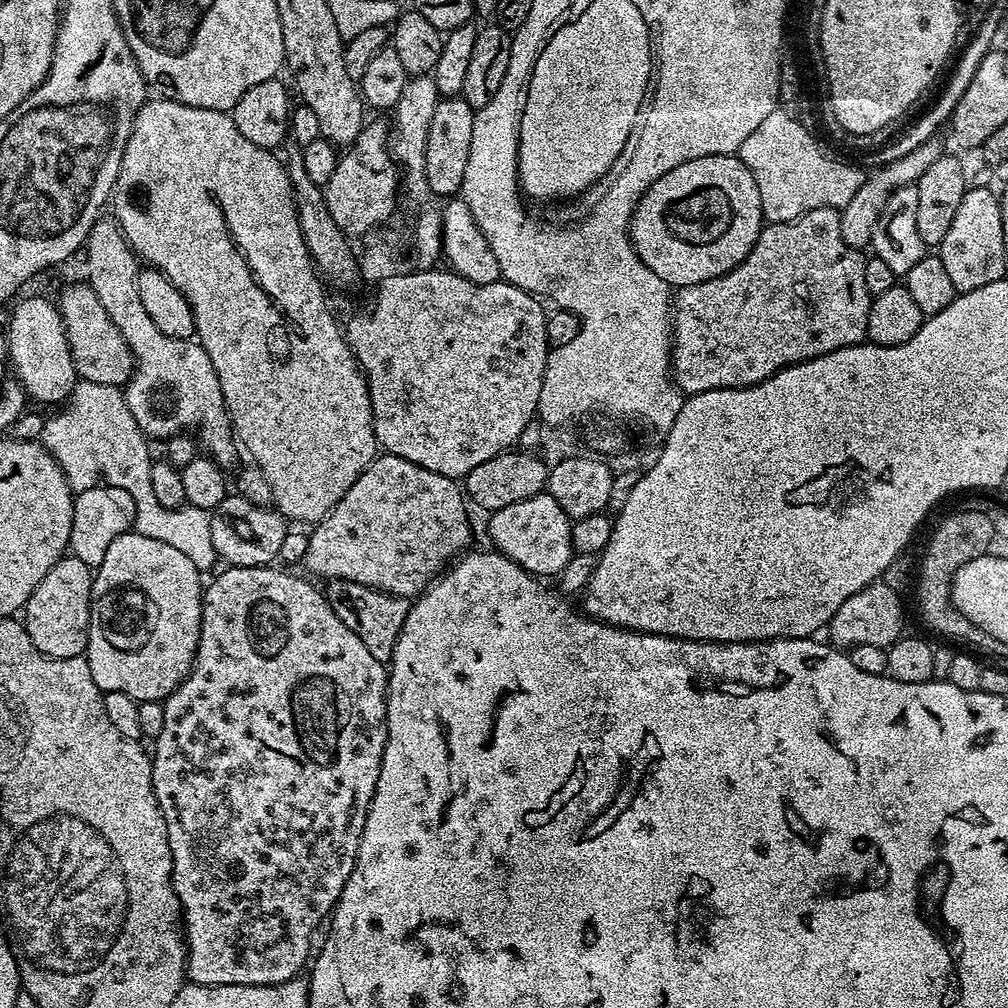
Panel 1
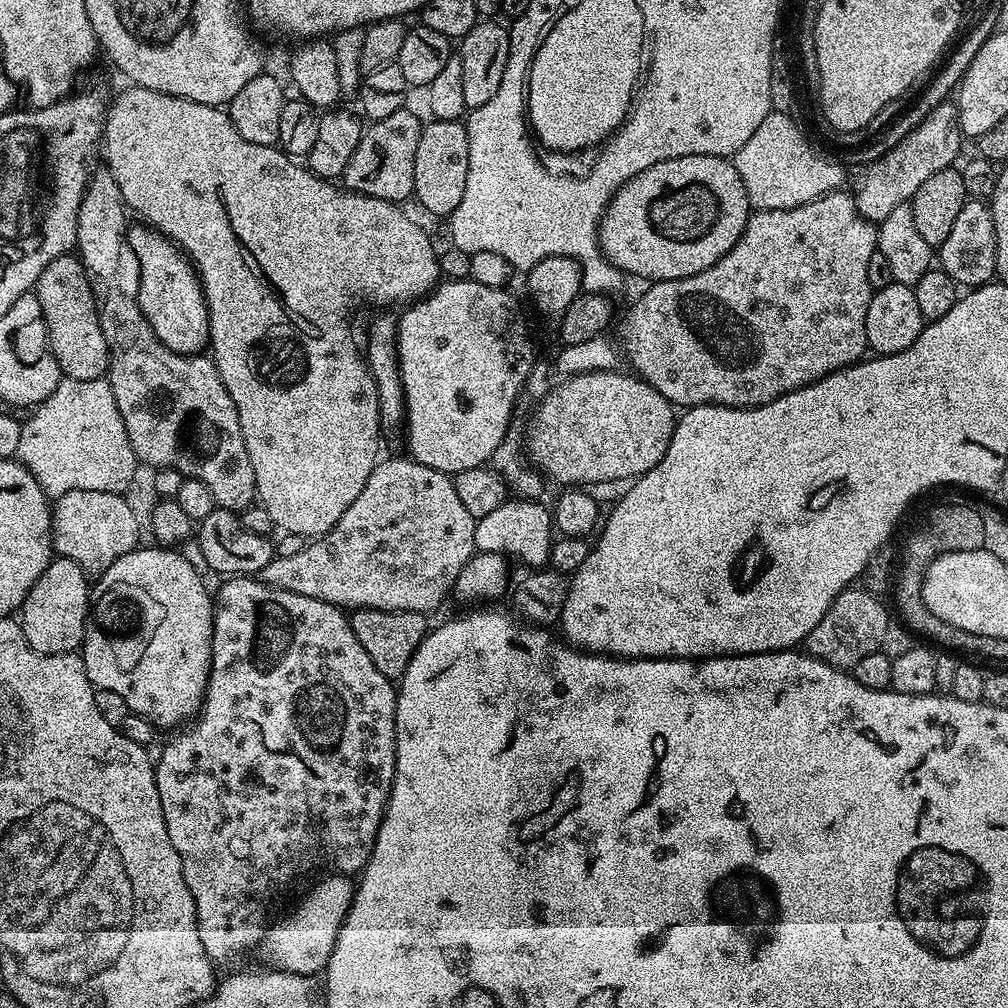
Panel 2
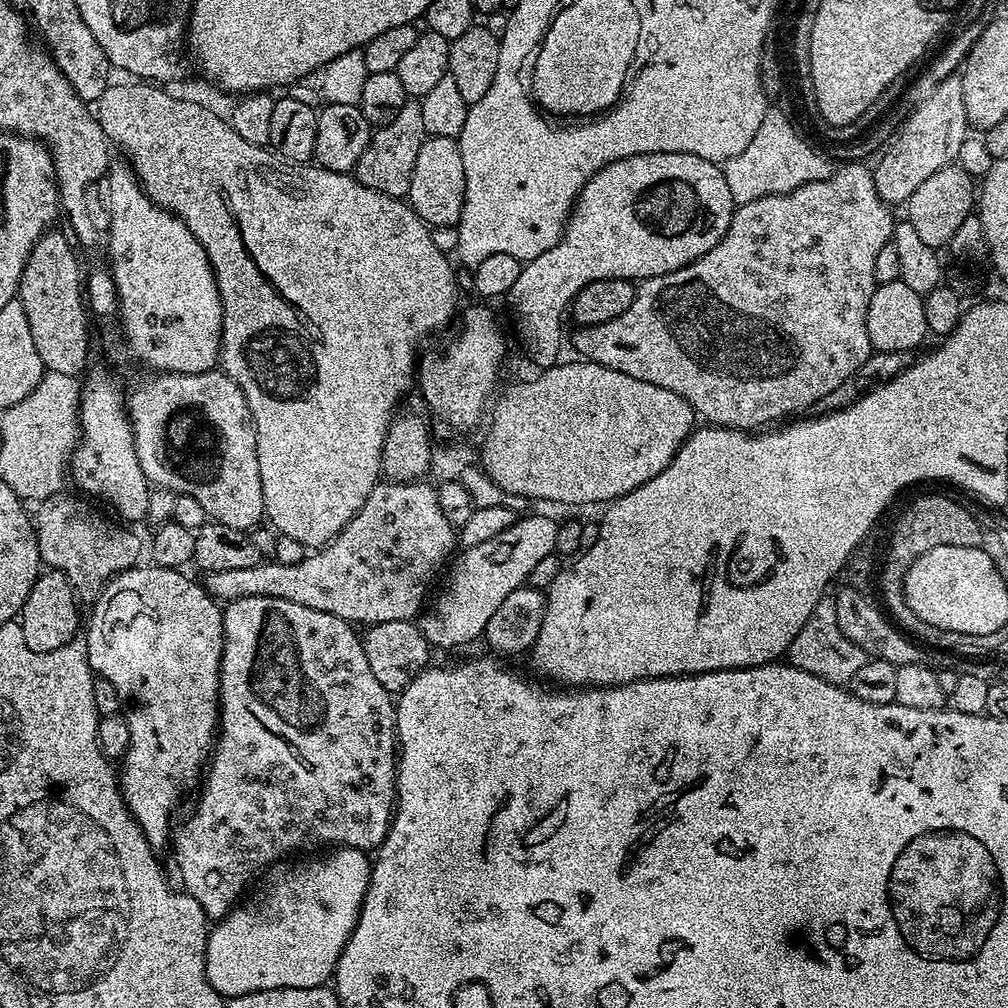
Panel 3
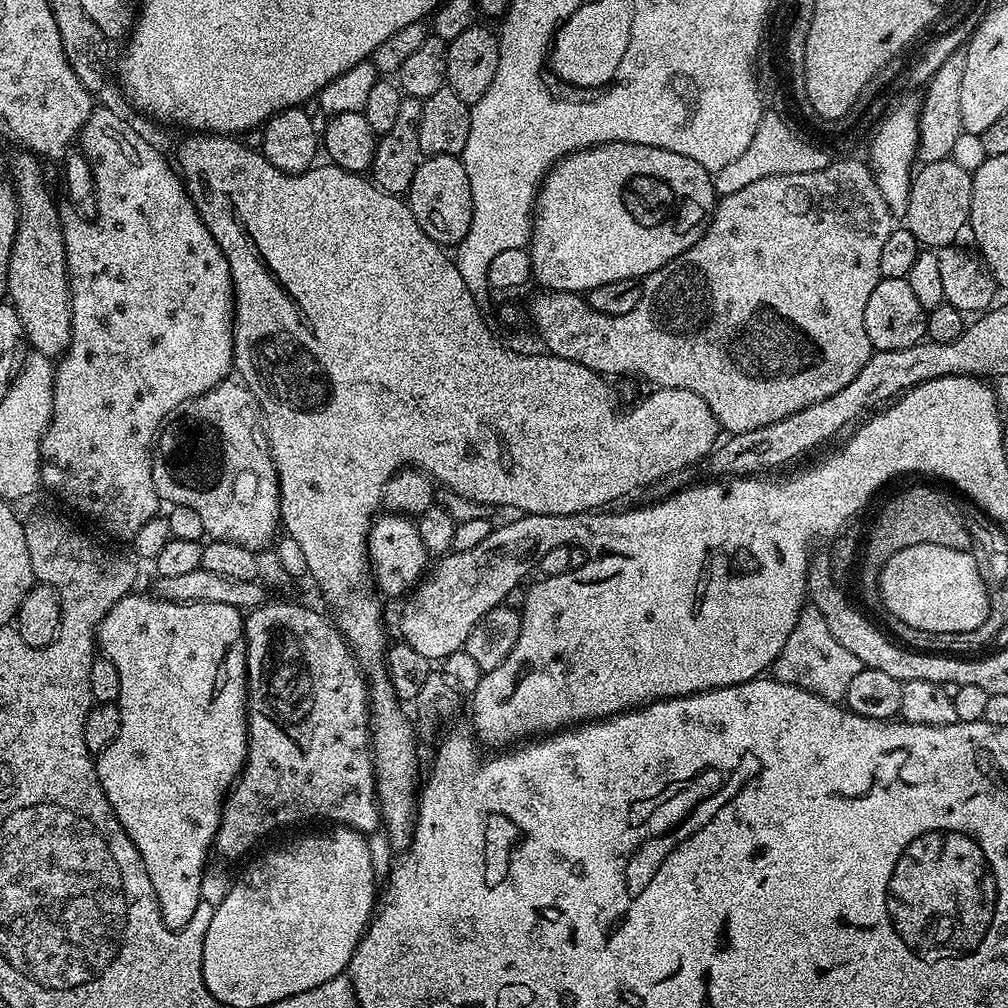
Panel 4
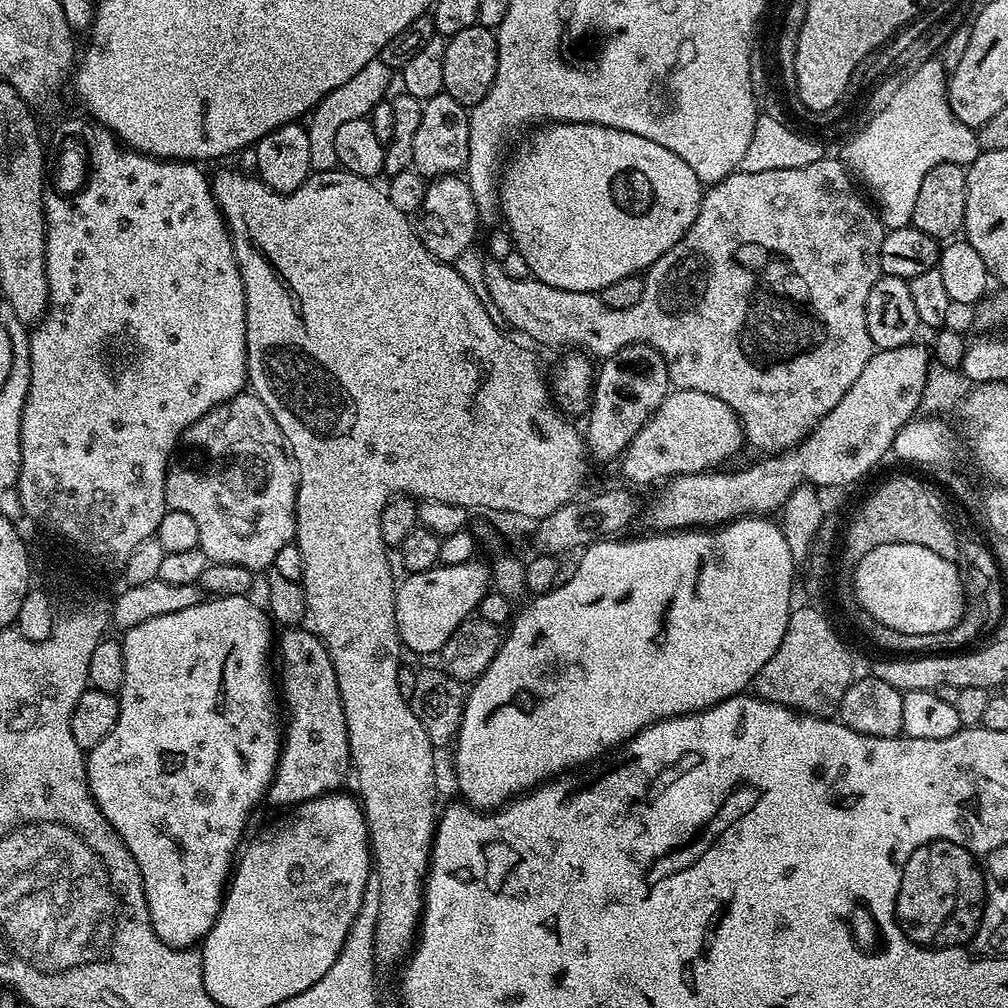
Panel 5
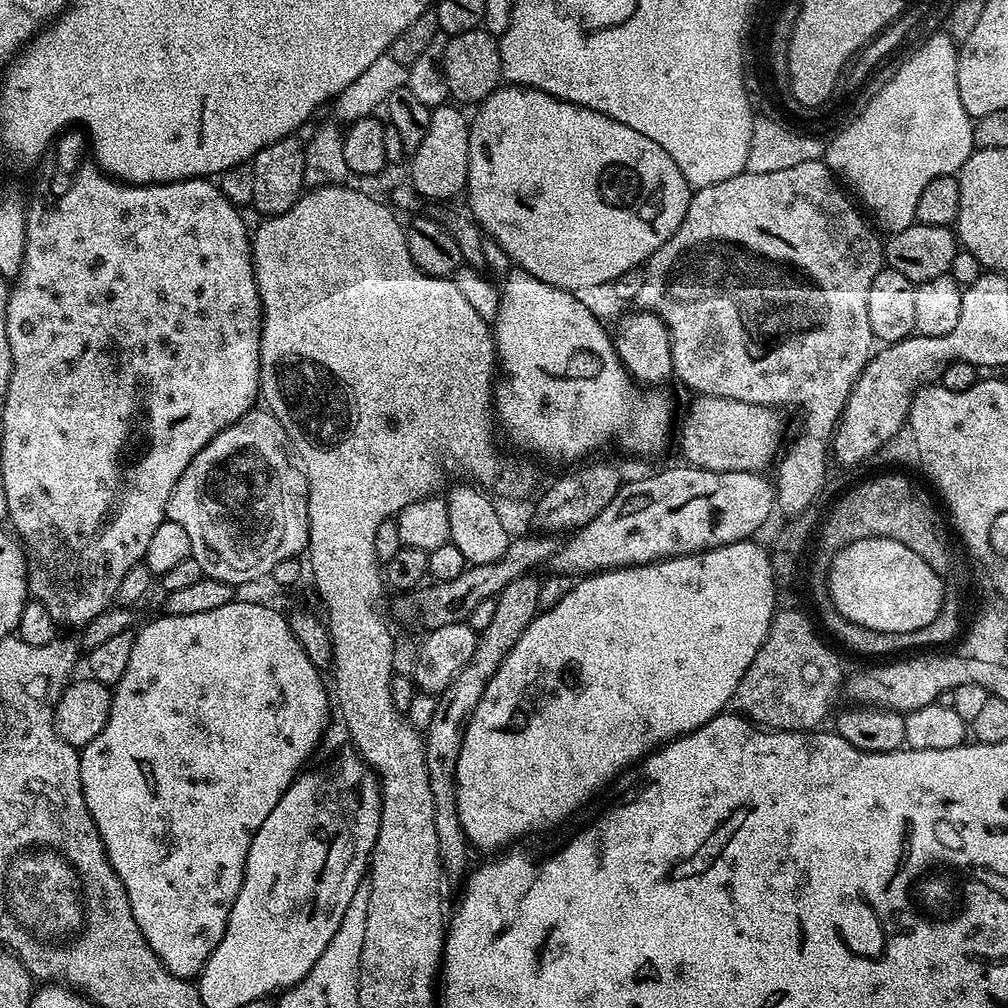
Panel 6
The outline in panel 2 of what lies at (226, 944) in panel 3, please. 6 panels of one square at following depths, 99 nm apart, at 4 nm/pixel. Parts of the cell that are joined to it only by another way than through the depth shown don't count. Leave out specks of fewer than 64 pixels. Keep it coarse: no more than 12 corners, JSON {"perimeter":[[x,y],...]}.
{"perimeter":[[328,874],[264,933],[280,972],[330,962],[354,884]]}

